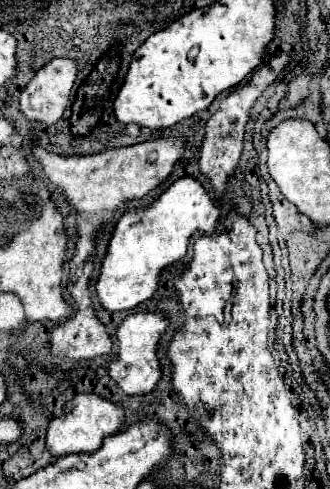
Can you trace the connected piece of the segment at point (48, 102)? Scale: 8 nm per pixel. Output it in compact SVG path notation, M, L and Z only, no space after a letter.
M58 57L46 63L20 95L20 111L30 121L56 123L70 103L70 89L76 81L76 61Z

